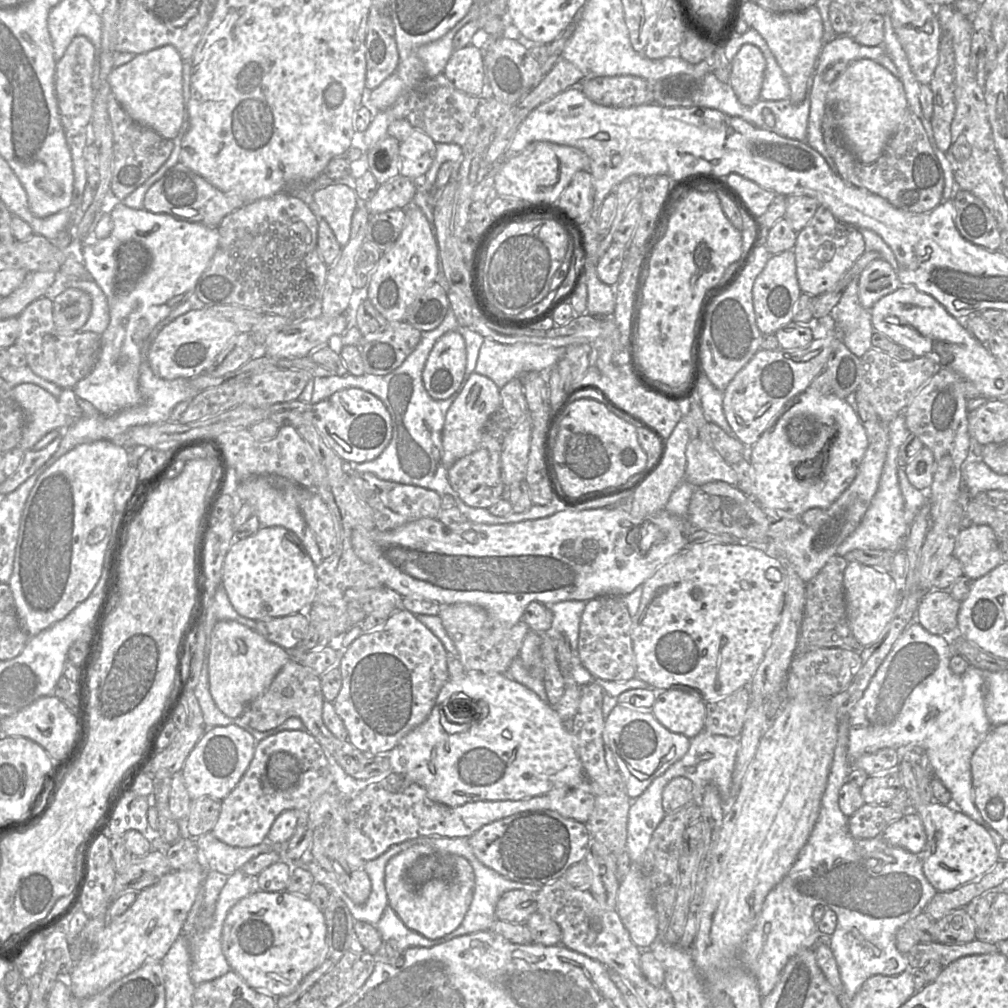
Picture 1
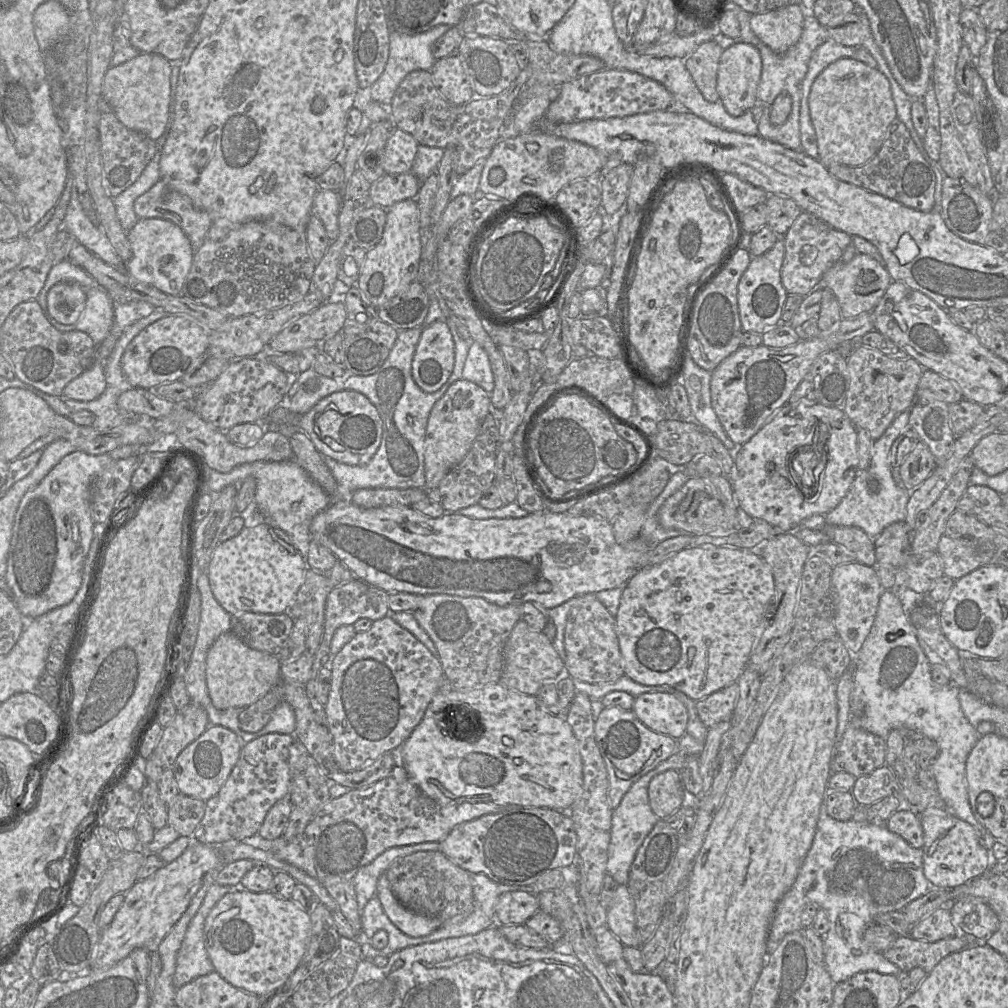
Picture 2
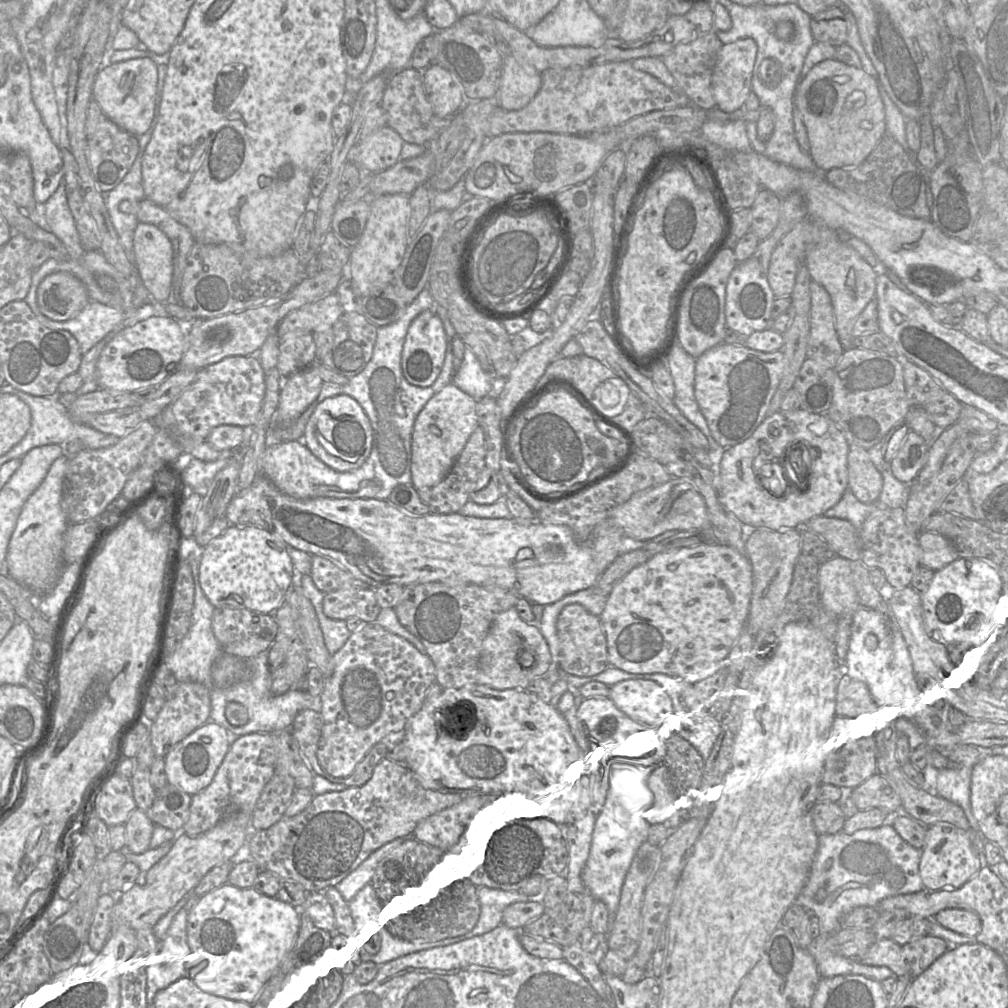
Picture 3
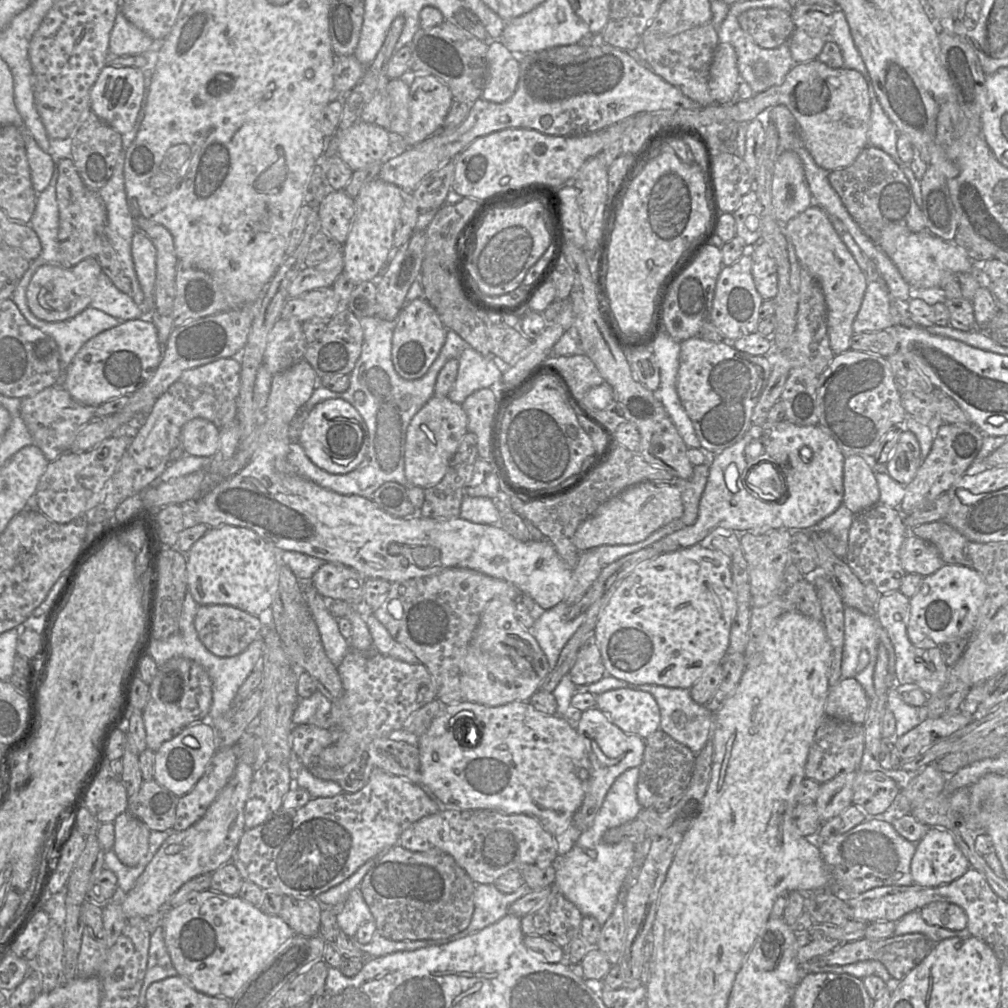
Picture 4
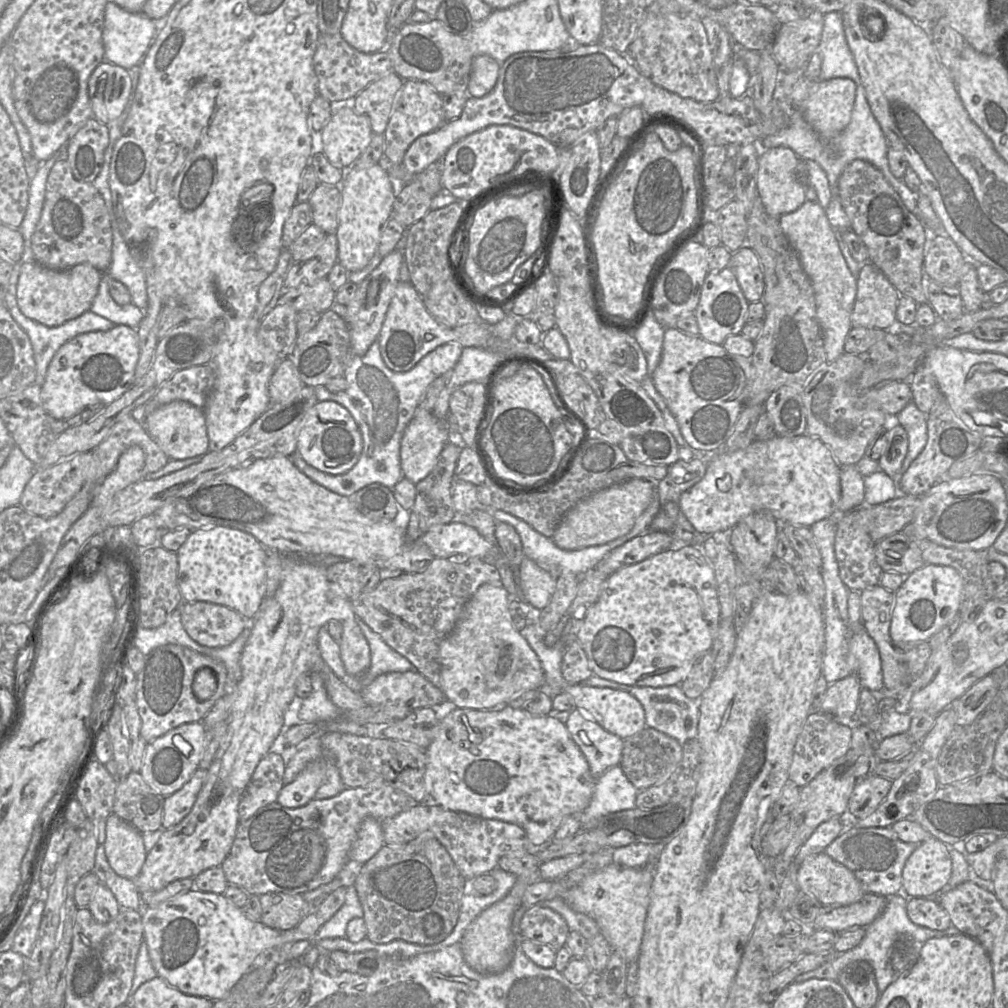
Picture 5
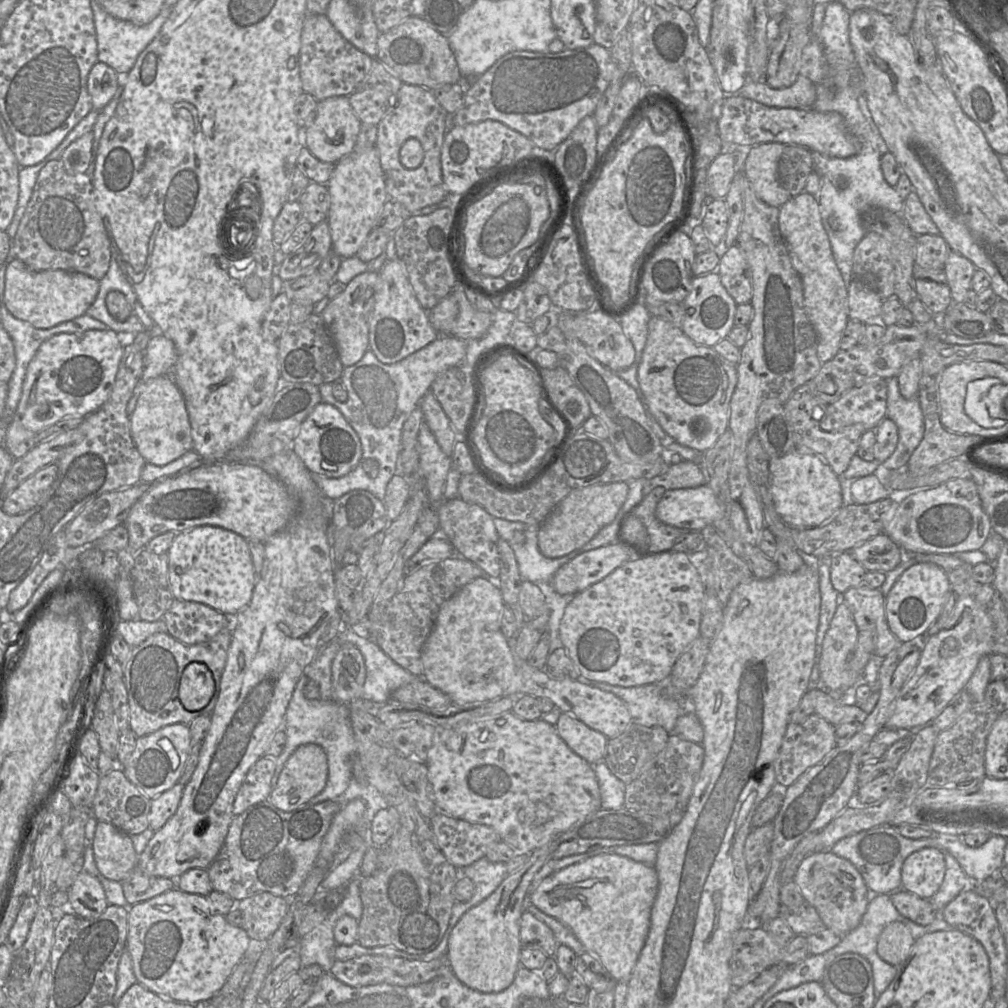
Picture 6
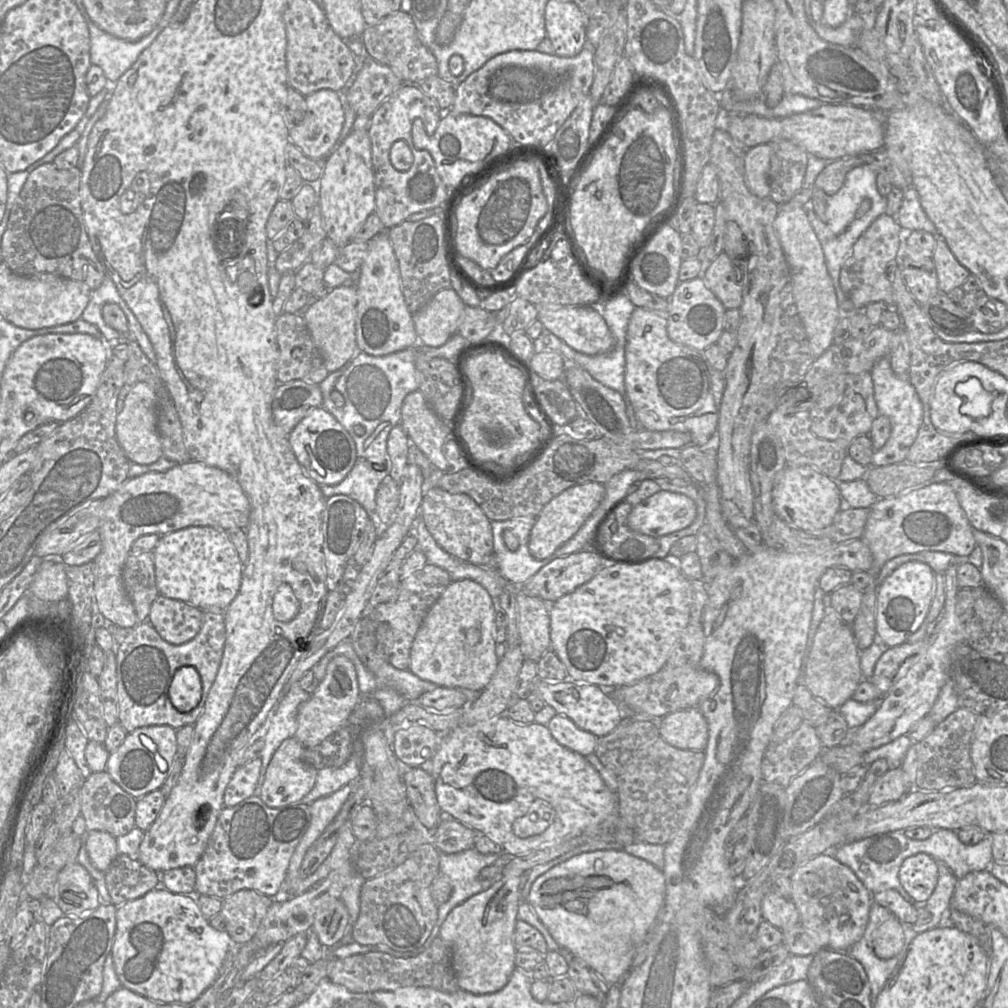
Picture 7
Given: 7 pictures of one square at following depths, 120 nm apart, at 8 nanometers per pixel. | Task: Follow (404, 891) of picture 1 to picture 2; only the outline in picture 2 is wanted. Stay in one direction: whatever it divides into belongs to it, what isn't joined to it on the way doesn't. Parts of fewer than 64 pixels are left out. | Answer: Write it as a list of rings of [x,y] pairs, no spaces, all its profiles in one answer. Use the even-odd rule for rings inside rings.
[[[386,874],[377,883],[376,896],[390,921],[404,934],[411,937],[429,935],[442,925],[442,920],[415,913],[404,907],[393,895]]]

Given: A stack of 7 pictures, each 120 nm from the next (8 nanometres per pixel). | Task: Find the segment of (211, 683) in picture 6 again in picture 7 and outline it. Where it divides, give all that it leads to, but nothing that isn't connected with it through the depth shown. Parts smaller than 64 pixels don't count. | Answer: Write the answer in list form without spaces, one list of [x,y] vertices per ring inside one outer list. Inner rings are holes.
[[[182,666],[170,683],[168,695],[177,710],[189,712],[199,704],[202,692],[198,671],[193,666]]]

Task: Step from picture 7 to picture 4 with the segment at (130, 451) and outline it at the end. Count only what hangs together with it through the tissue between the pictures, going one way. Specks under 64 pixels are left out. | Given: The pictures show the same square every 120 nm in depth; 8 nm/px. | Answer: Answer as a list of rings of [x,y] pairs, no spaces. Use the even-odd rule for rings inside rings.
[[[193,418],[181,430],[181,446],[185,454],[213,457],[220,441],[220,428],[205,418]]]

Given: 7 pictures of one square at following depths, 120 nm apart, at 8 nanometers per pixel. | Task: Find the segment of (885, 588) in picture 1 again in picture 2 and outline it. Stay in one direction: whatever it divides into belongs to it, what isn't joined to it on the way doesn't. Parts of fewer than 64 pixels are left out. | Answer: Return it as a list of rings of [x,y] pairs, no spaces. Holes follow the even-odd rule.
[[[858,562],[844,563],[833,568],[831,592],[834,605],[834,625],[837,636],[851,654],[862,648],[869,635],[878,610],[879,600],[884,592],[874,567]]]

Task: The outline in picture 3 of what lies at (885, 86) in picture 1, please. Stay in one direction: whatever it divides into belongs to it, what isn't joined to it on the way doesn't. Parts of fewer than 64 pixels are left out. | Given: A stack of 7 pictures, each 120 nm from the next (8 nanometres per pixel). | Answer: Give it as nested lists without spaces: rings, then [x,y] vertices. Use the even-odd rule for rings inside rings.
[[[835,59],[821,61],[797,85],[794,104],[806,127],[810,156],[822,173],[857,167],[886,135],[885,107],[878,80],[862,68]]]

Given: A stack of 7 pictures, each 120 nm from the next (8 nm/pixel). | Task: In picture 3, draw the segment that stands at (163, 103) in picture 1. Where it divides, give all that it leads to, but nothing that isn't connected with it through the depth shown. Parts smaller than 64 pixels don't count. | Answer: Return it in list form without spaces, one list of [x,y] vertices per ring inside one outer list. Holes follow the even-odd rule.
[[[149,57],[129,59],[101,68],[92,89],[92,98],[106,116],[121,129],[139,137],[155,126],[157,116],[157,64]]]

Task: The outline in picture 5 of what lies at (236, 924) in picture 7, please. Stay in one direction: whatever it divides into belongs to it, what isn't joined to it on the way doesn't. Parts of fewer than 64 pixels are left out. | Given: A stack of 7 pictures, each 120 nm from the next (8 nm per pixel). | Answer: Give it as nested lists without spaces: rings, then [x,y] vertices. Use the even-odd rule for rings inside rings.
[[[267,893],[259,899],[259,922],[272,929],[292,929],[311,912],[309,903],[300,894]]]

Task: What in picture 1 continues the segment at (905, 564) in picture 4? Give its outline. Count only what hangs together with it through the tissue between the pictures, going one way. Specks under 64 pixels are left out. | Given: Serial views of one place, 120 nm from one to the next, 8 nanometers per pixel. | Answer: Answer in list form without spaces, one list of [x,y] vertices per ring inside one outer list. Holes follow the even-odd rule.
[[[988,525],[961,529],[955,540],[953,556],[961,562],[963,574],[973,580],[1003,562],[995,533]]]

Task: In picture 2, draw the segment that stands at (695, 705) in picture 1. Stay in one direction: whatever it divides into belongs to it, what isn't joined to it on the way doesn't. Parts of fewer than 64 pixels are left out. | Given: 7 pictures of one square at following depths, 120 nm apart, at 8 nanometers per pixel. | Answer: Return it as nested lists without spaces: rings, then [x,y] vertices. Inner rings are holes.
[[[649,692],[635,697],[633,713],[649,729],[677,741],[686,733],[688,712],[684,704],[668,692]]]

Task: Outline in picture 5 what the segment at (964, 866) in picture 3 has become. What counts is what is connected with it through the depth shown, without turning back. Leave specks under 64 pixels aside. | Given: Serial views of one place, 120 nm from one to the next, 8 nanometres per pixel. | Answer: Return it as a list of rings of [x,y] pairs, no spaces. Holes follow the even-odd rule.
[[[931,836],[907,859],[903,889],[909,898],[934,898],[945,890],[952,874],[949,846]]]

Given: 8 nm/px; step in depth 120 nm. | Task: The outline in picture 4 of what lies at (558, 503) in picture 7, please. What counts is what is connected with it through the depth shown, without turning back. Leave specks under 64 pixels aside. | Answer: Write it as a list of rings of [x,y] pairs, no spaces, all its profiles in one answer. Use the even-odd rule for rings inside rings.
[[[672,480],[643,481],[609,499],[577,528],[573,543],[580,551],[599,546],[630,545],[641,542],[656,530],[681,518],[683,503],[679,487]]]

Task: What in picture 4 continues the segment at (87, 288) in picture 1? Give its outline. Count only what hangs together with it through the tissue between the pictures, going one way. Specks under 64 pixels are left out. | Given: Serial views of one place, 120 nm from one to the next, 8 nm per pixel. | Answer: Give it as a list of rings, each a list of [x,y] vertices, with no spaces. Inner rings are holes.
[[[31,267],[27,270],[22,278],[20,279],[11,299],[17,305],[18,309],[32,326],[40,329],[42,332],[50,335],[57,343],[59,352],[60,352],[60,367],[61,372],[65,372],[72,359],[80,348],[86,343],[89,339],[101,333],[104,330],[111,329],[120,323],[120,320],[117,318],[91,306],[86,307],[80,313],[75,315],[72,318],[69,318],[64,321],[59,322],[48,322],[37,318],[29,309],[27,300],[26,300],[26,289],[27,286],[37,269]]]

